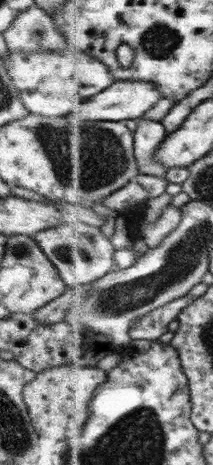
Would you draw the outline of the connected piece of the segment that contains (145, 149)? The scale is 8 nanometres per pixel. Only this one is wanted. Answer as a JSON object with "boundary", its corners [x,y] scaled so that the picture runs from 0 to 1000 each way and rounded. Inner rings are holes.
{"boundary":[[[681,249],[643,258],[634,284],[638,329],[662,370],[723,378],[779,381],[793,363],[737,344],[737,331],[789,299],[779,269],[732,258],[695,258]]]}

